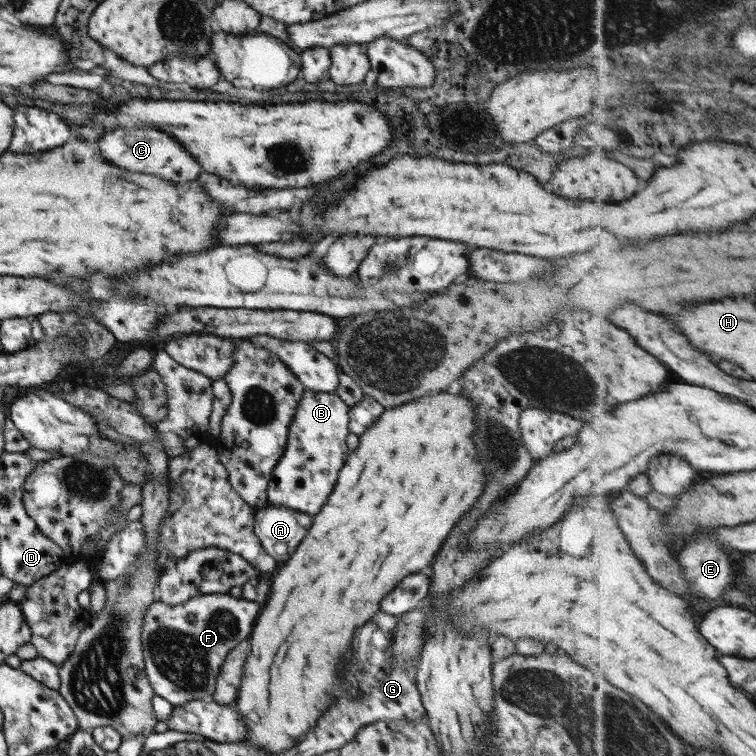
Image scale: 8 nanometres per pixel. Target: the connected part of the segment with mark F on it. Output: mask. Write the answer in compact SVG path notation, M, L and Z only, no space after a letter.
M228 593L202 594L175 606L153 601L143 615L140 645L144 671L154 694L169 702L172 707L181 706L189 701L210 699L224 658L239 642L249 638L259 608L261 606L256 602L232 597Z

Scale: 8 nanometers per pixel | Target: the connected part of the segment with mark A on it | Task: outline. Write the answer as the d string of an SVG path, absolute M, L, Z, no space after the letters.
M269 504L253 509L252 517L253 533L276 561L289 558L312 523L312 515Z

